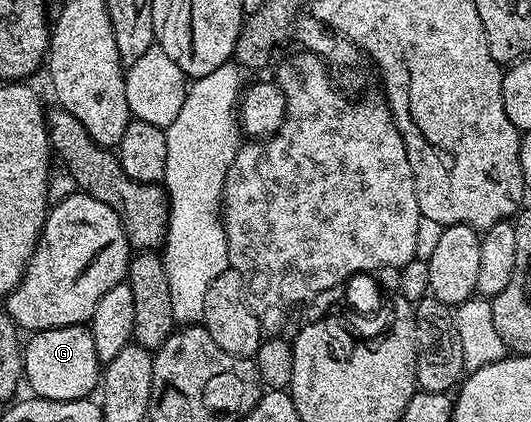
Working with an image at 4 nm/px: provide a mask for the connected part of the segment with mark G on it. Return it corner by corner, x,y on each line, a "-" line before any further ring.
81,324
35,332
24,344
24,380
40,400
84,400
100,384
100,363
89,327

